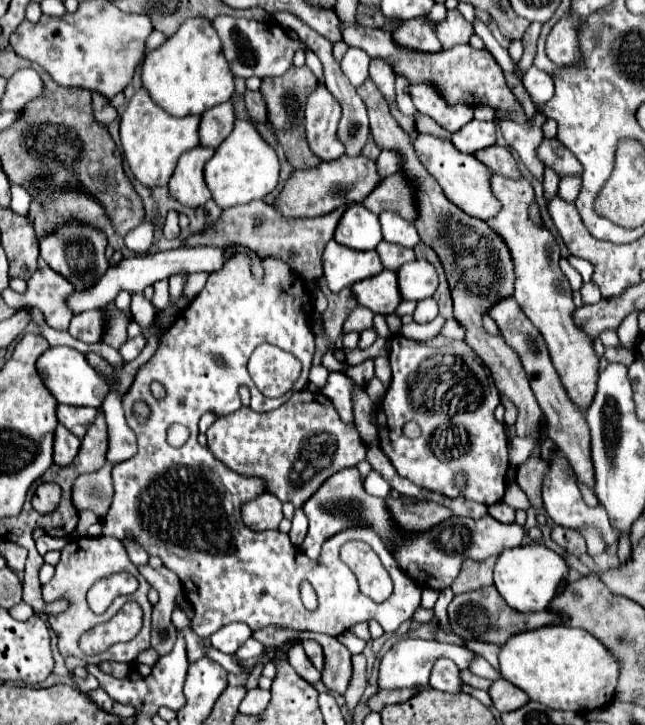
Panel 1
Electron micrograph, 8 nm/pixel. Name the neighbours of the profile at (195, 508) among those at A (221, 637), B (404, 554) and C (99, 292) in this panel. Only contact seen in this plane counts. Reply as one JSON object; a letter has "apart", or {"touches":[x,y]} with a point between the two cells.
{"A":{"touches":[233,622]},"B":{"touches":[378,537]},"C":{"touches":[220,268]}}

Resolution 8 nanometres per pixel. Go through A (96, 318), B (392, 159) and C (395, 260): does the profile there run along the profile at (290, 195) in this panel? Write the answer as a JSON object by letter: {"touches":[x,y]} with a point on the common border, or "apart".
{"A":"apart","B":{"touches":[377,169]},"C":"apart"}

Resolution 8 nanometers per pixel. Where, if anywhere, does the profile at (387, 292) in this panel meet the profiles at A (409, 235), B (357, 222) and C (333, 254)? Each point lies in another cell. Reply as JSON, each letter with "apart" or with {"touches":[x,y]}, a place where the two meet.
{"A":"apart","B":"apart","C":{"touches":[366,278]}}

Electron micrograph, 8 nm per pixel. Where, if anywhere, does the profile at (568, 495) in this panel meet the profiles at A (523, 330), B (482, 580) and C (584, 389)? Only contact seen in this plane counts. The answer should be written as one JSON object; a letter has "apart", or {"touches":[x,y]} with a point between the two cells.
{"A":{"touches":[567,458]},"B":"apart","C":"apart"}

